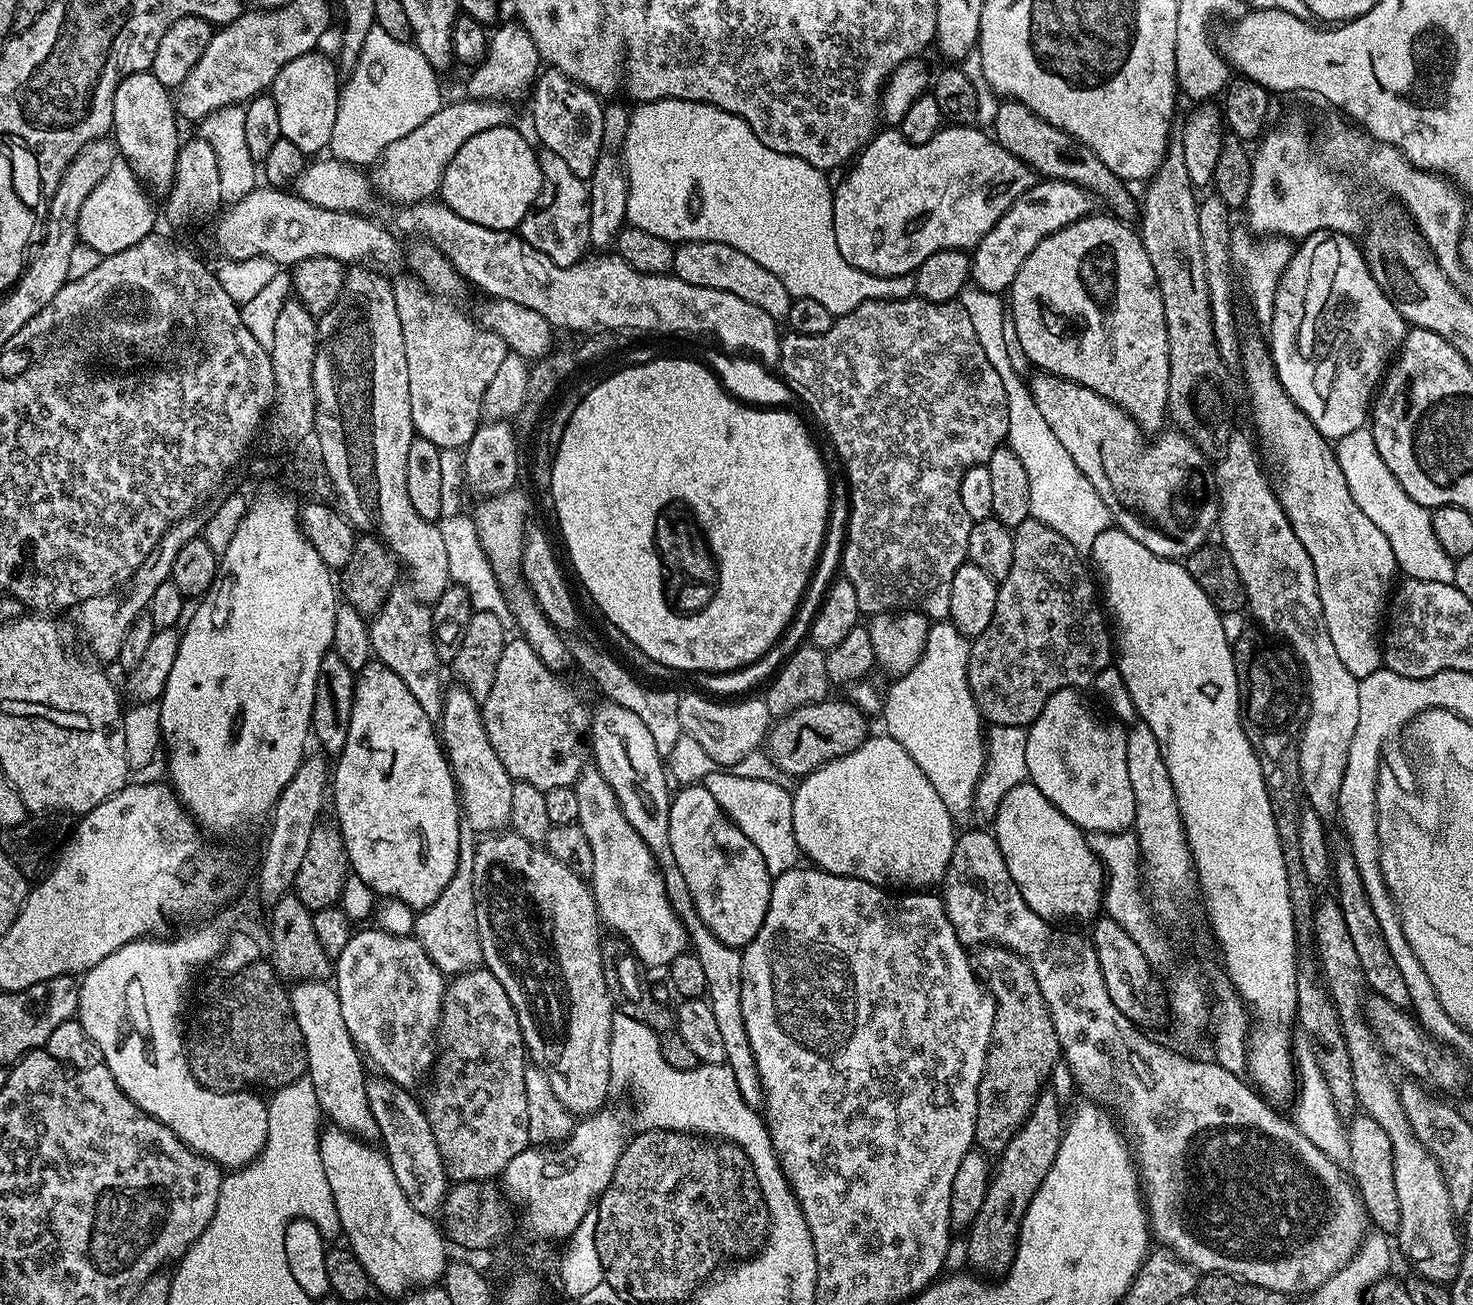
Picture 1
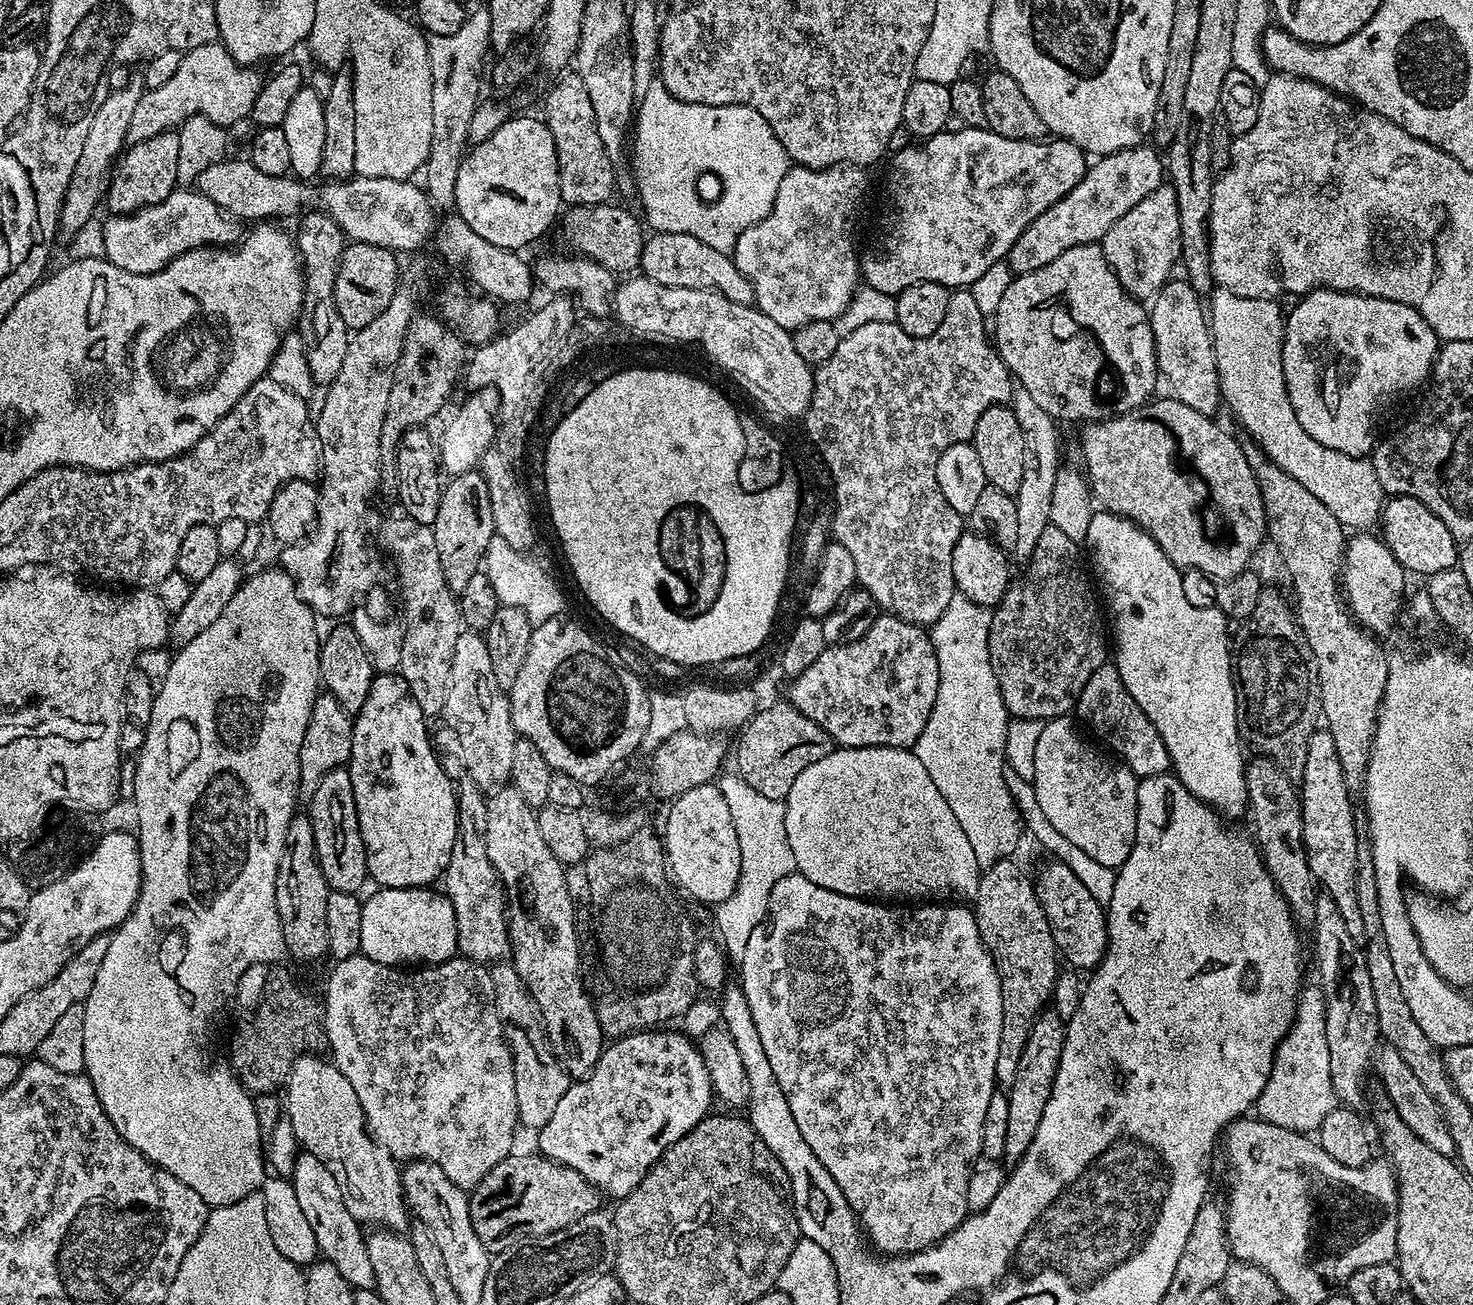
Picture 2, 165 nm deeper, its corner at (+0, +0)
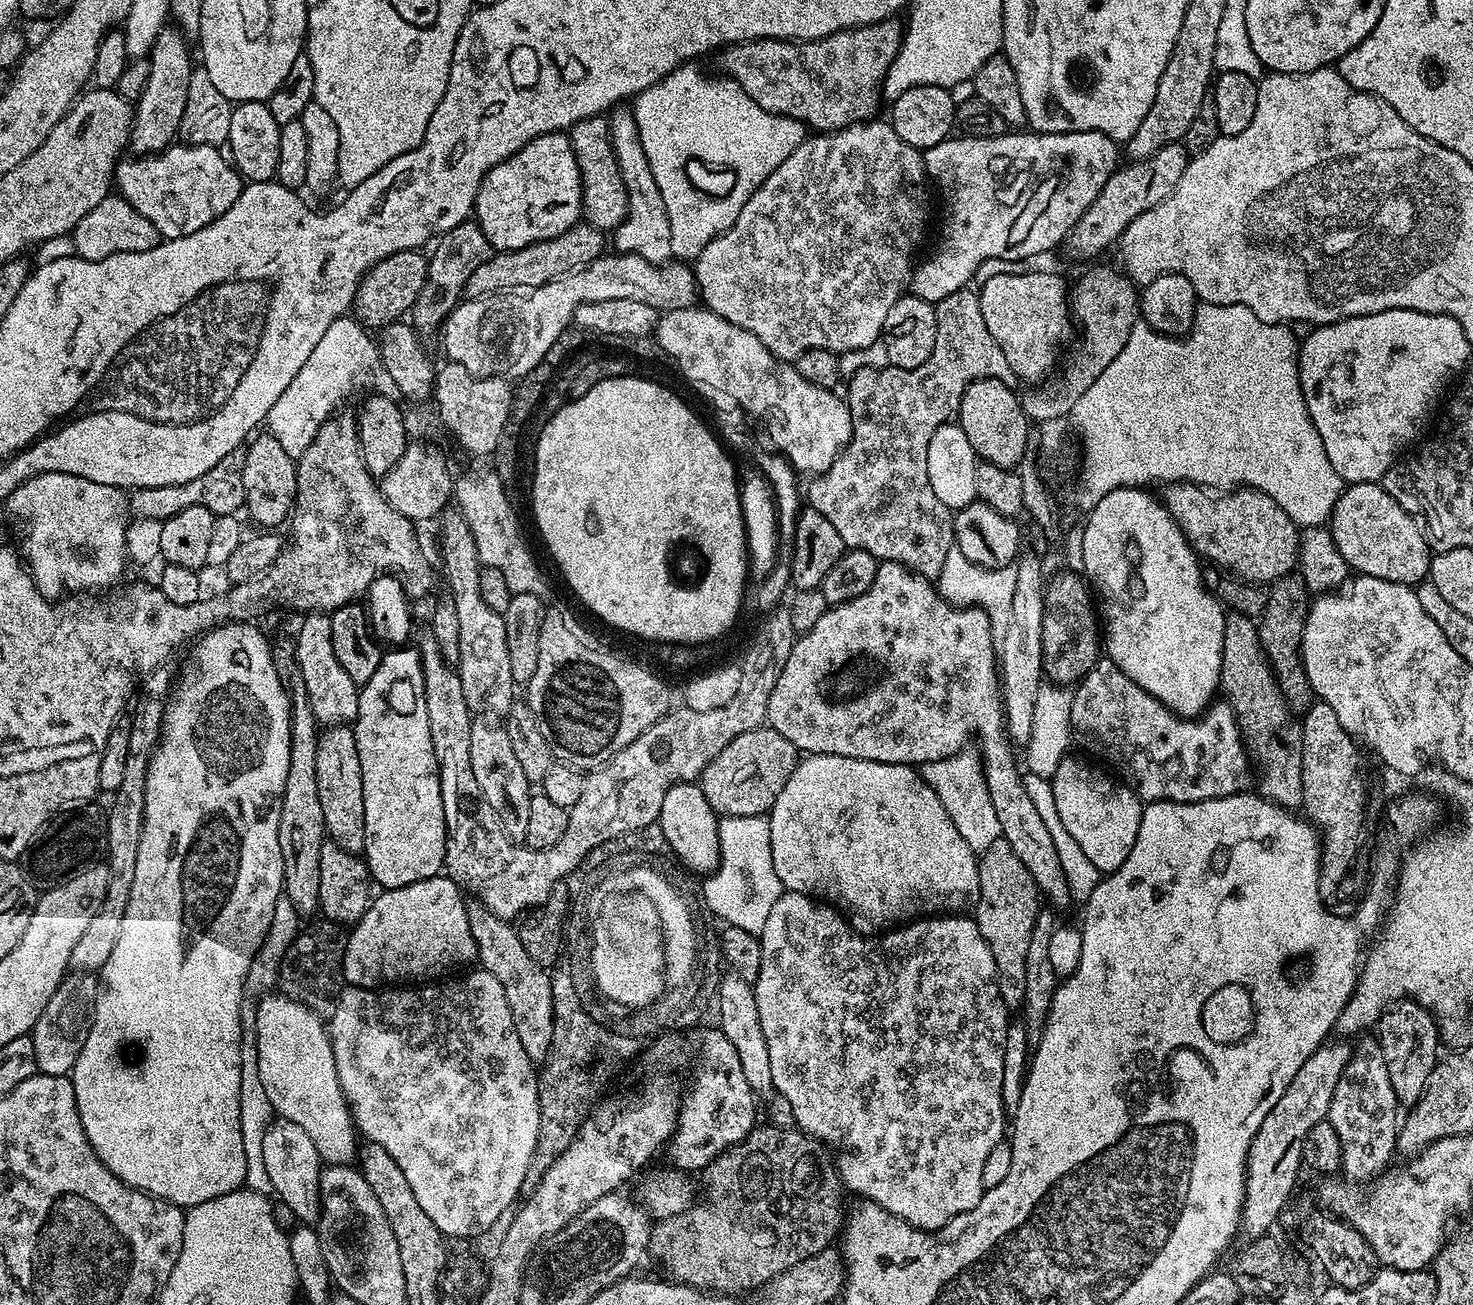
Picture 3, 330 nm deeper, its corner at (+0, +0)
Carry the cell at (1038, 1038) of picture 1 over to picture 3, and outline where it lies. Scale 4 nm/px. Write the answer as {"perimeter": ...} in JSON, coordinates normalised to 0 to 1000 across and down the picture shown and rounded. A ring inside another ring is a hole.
{"perimeter":[[[682,643],[675,644],[669,651],[665,654],[664,676],[665,677],[665,687],[661,697],[661,704],[667,719],[669,719],[669,725],[672,725],[672,731],[675,731],[675,740],[676,741],[676,752],[678,752],[678,762],[680,762],[680,768],[686,774],[693,772],[697,765],[697,728],[699,728],[699,719],[702,716],[703,701],[707,695],[707,687],[702,673],[699,673],[699,667],[688,654],[686,645]]]}

